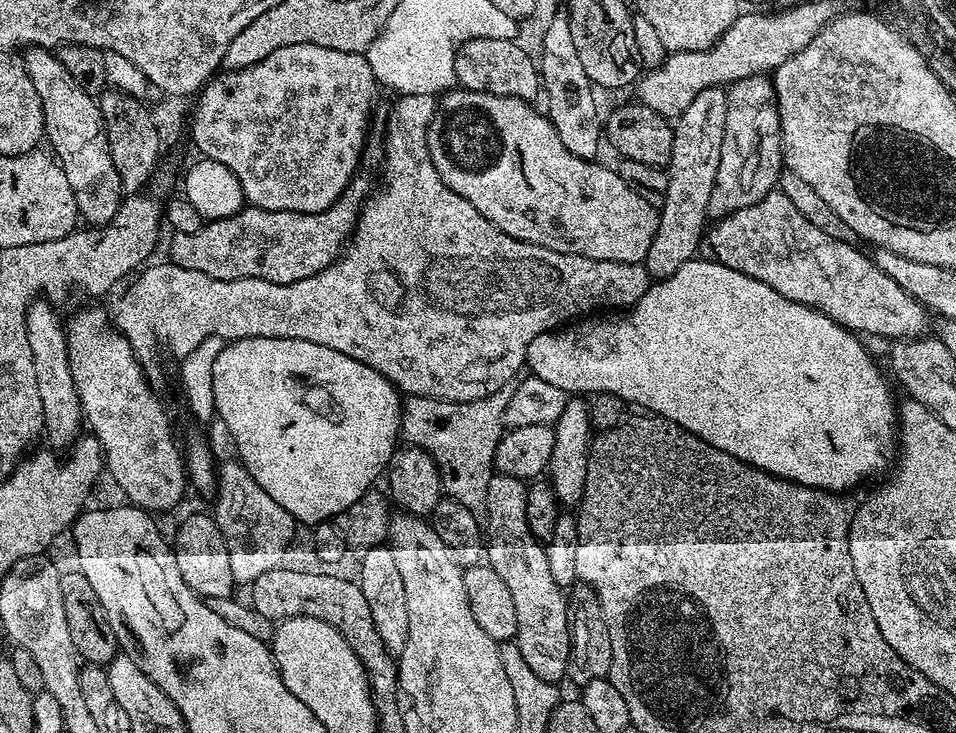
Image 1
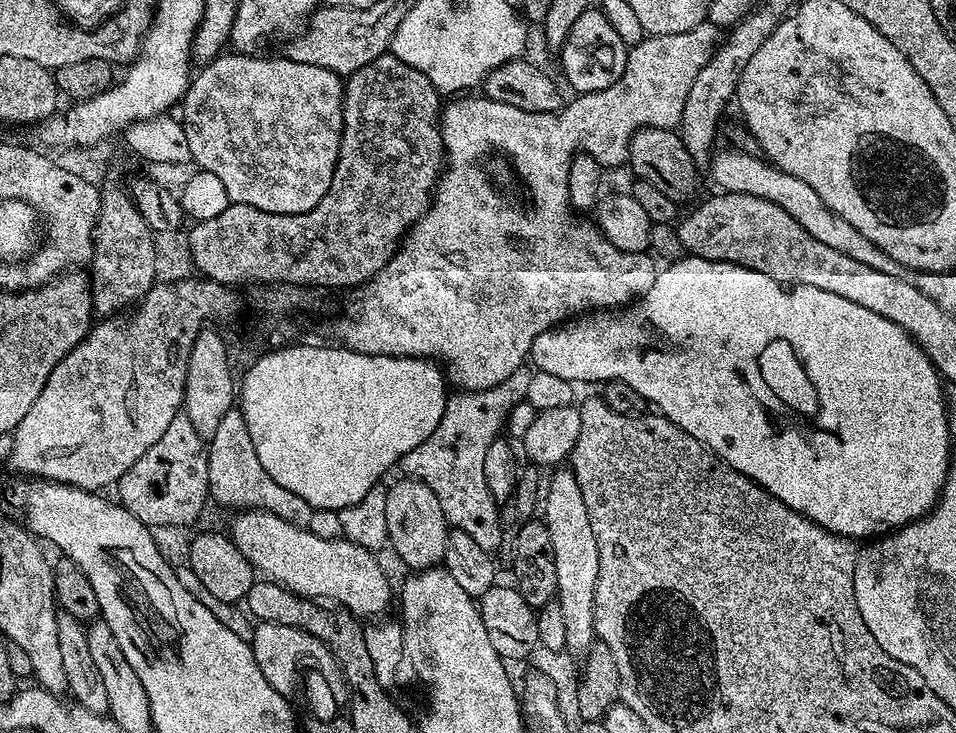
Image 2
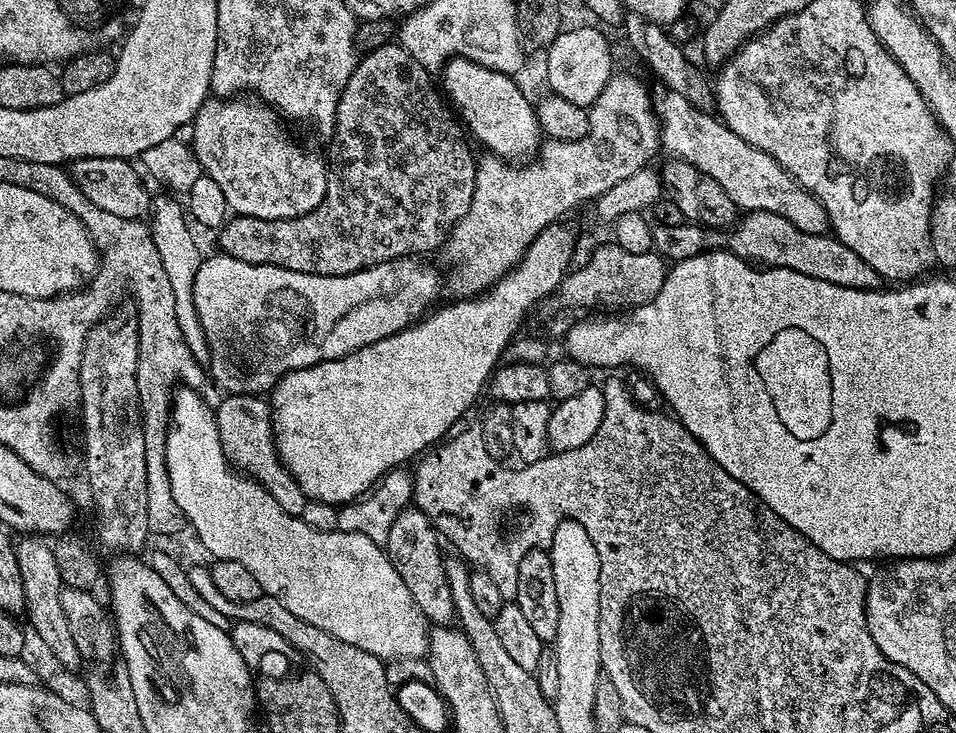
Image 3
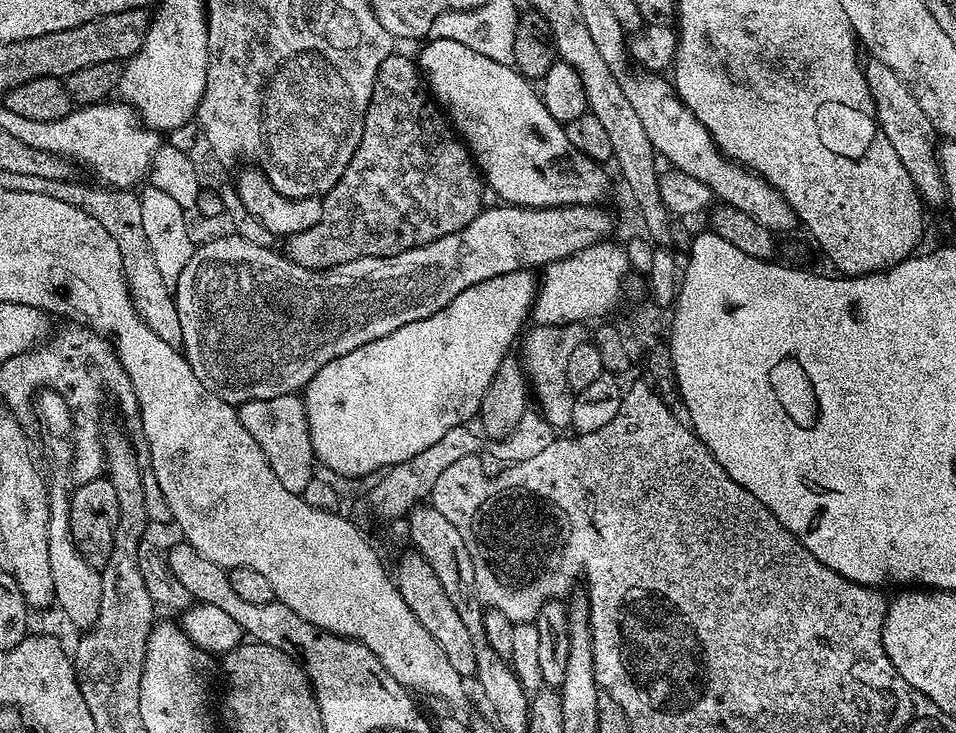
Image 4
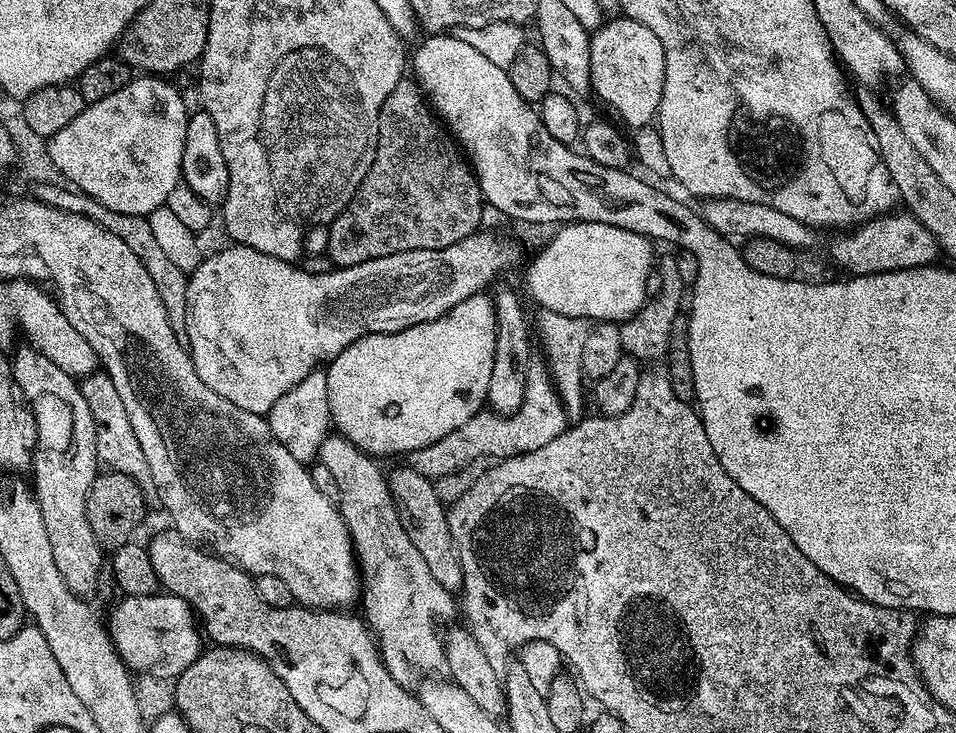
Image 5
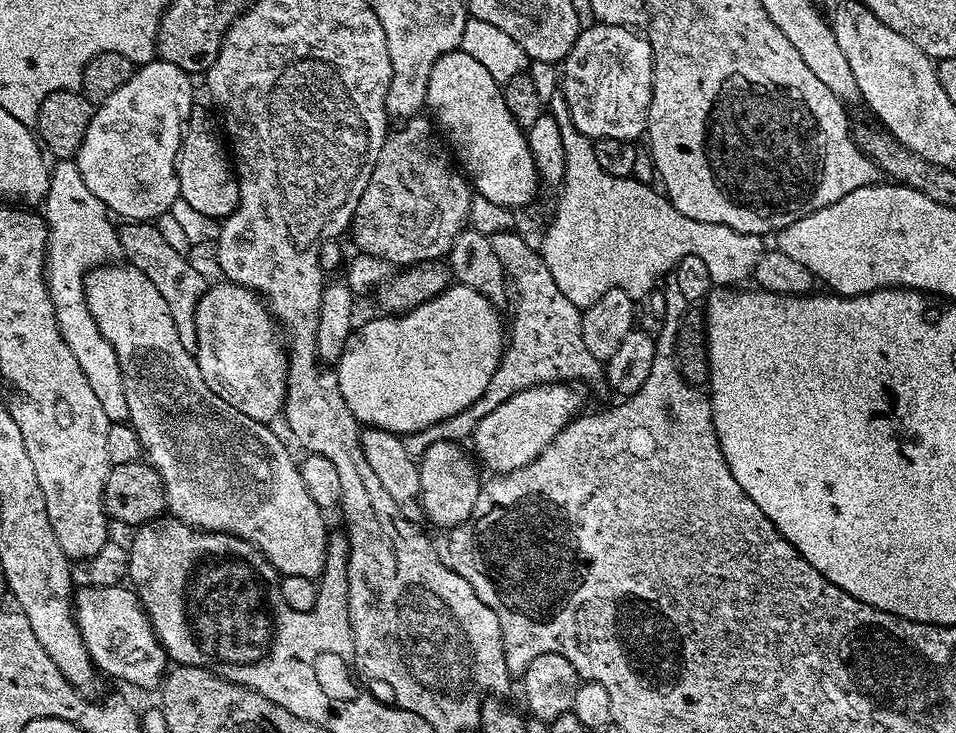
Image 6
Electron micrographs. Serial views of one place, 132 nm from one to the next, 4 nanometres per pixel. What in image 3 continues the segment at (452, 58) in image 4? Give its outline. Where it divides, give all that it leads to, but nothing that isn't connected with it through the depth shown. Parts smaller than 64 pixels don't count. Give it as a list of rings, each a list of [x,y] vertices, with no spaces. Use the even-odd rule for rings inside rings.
[[[458,56],[444,65],[442,75],[443,91],[451,107],[458,113],[463,127],[471,135],[473,132],[488,147],[485,149],[491,155],[500,156],[509,162],[520,162],[523,156],[530,155],[532,151],[533,155],[541,147],[542,129],[533,101],[524,95],[509,73]]]

